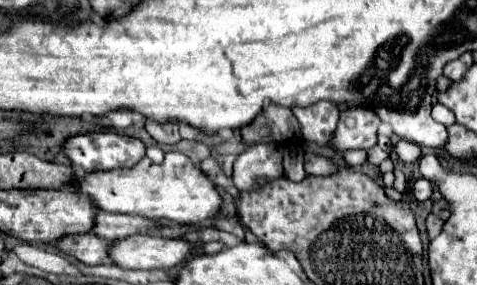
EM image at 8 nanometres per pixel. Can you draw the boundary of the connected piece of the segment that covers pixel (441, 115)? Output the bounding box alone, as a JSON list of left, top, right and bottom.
[433,103,455,127]

